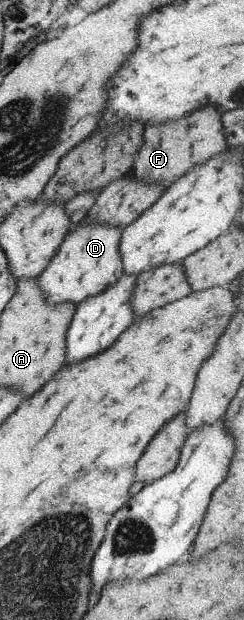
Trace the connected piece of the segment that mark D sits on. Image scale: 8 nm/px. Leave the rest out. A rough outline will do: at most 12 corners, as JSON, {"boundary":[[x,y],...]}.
{"boundary":[[123,227],[71,229],[39,274],[47,304],[117,282]]}

